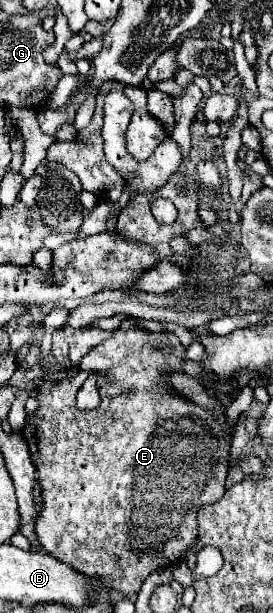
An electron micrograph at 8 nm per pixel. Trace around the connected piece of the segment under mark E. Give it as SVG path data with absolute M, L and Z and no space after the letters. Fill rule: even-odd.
M106 339L102 341L100 345L96 345L94 349L90 349L80 365L78 365L78 373L76 377L72 379L62 379L62 381L52 381L52 383L44 383L40 389L38 389L38 411L36 415L28 415L26 419L26 427L24 427L24 439L30 447L30 457L32 457L32 463L36 467L36 473L38 473L38 479L40 479L40 485L44 489L44 509L36 521L36 539L40 543L40 547L50 553L52 557L56 557L58 561L70 565L72 569L88 575L88 577L98 577L102 579L110 589L116 589L116 591L122 591L124 595L128 593L138 593L144 579L158 571L160 567L168 567L180 559L184 559L188 547L194 545L196 541L196 535L198 535L198 525L196 525L196 513L200 507L204 505L212 505L216 501L222 499L224 491L226 491L226 473L228 473L228 461L230 461L230 445L232 445L232 433L234 433L234 427L228 425L228 417L226 417L226 405L220 403L222 409L206 409L206 407L200 407L196 405L194 401L190 401L188 397L180 395L170 379L168 379L168 373L166 369L170 367L178 367L182 369L184 365L184 353L186 353L186 347L176 341L176 351L170 355L170 357L162 357L160 353L156 353L152 347L148 349L142 349L142 351L134 351L132 347L128 345L122 345L122 343L116 343L114 339ZM90 375L96 375L98 377L98 391L100 391L100 407L96 411L80 411L74 403L76 403L76 393L78 389L82 387L84 379L88 379Z

